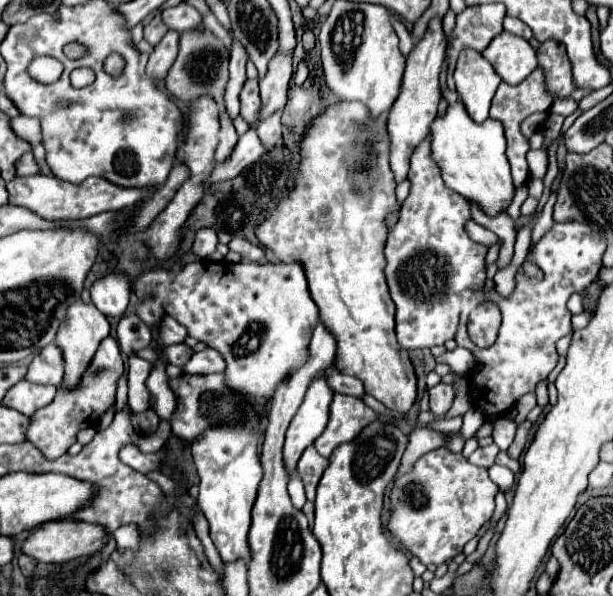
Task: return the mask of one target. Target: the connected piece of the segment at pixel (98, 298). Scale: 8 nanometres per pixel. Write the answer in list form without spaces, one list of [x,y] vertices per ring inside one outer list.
[[[111,271],[101,275],[91,285],[91,299],[107,317],[123,317],[131,299],[131,283],[125,271]]]

